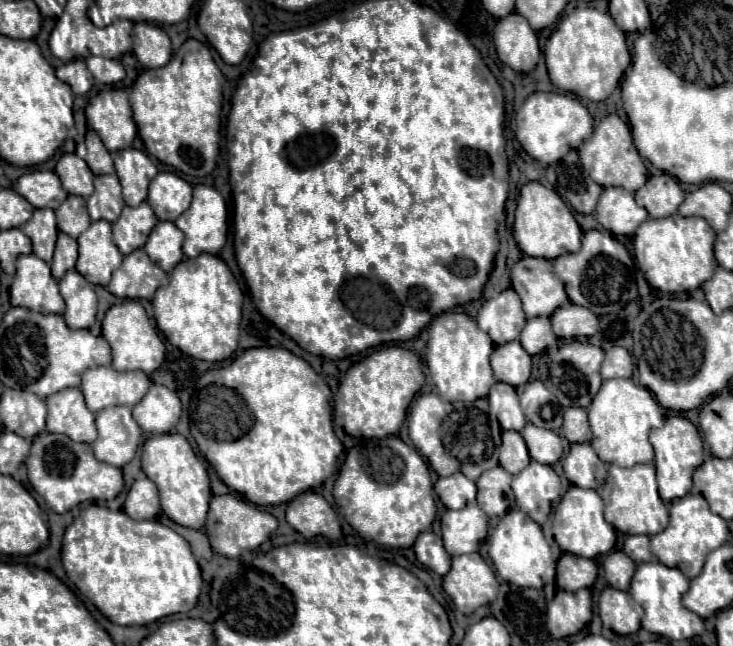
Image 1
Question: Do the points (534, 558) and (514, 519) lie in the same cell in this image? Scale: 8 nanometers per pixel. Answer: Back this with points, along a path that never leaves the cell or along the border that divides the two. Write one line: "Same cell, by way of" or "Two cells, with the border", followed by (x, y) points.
Same cell, by way of (523, 550)

